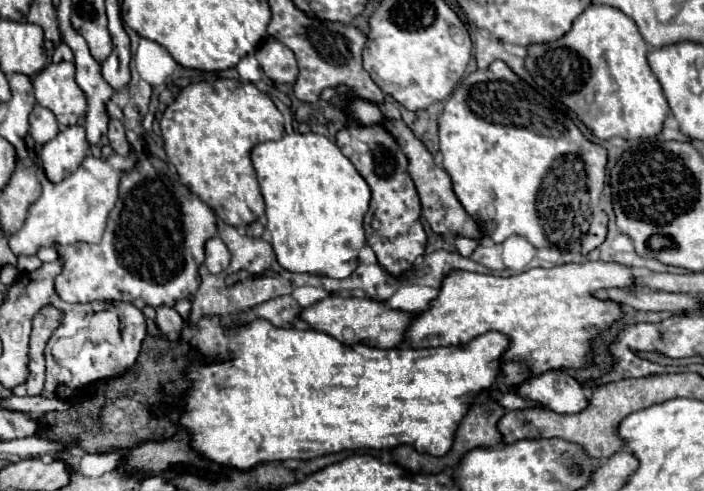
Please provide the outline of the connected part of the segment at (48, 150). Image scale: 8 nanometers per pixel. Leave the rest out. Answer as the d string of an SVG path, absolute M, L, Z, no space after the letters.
M81 124L61 128L57 138L43 144L39 158L41 166L51 182L61 182L67 174L73 174L83 158L89 154L89 144Z

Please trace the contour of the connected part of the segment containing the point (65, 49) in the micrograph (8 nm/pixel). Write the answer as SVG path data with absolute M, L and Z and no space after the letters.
M61 42L61 44L57 44L51 60L53 60L53 62L63 62L63 60L71 62L71 60L73 60L73 52L71 52L71 48L69 48L65 42Z

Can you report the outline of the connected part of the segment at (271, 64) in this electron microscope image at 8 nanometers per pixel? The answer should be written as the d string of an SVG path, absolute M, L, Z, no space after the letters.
M267 38L255 52L263 72L277 84L293 84L299 68L295 54L275 38Z

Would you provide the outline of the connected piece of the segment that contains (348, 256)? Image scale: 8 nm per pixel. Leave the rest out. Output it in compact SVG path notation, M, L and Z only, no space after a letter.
M287 134L277 142L261 142L251 150L251 162L255 166L257 172L257 180L259 180L259 188L261 194L265 198L265 208L267 208L267 230L271 232L271 246L277 254L279 264L289 270L289 272L307 272L307 274L317 274L317 276L329 276L329 278L347 278L355 268L357 268L357 252L365 246L365 230L363 230L363 216L369 208L369 200L371 200L371 190L367 186L367 182L361 178L361 174L355 170L355 166L349 162L349 158L343 156L343 152L339 150L339 146L331 140L327 140L321 134Z

